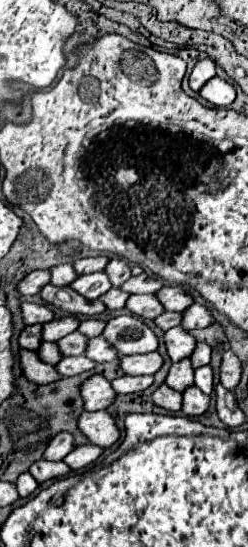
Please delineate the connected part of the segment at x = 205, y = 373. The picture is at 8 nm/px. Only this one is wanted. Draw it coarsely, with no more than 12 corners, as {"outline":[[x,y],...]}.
{"outline":[[213,367],[195,369],[195,385],[213,393]]}

